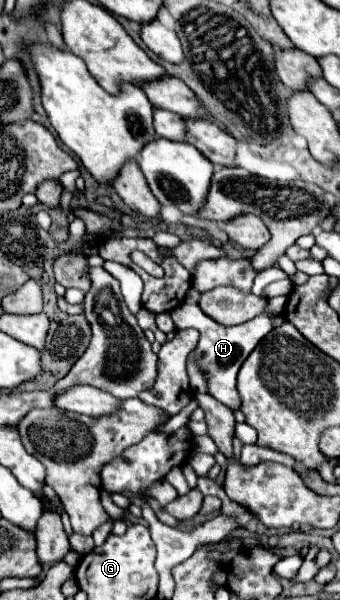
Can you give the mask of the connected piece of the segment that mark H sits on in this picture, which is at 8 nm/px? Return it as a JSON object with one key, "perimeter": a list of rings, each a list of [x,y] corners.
{"perimeter":[[[180,304],[176,310],[170,312],[174,324],[178,330],[182,328],[196,328],[200,332],[200,342],[198,342],[198,362],[204,378],[208,380],[208,394],[212,394],[216,400],[222,404],[230,406],[232,410],[240,408],[240,396],[236,392],[236,374],[242,366],[242,362],[248,358],[248,354],[256,348],[256,344],[272,330],[272,322],[268,314],[260,314],[252,318],[246,324],[238,326],[224,326],[206,316],[200,306],[196,304]]]}

